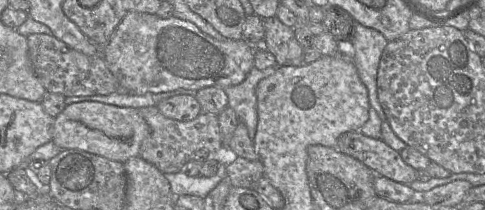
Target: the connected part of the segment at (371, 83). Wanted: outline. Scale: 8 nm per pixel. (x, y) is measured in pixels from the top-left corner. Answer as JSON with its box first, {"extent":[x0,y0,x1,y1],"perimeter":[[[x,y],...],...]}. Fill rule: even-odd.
{"extent":[342,20,388,119],"perimeter":[[[354,20],[354,34],[349,41],[349,48],[345,48],[342,53],[353,60],[358,75],[368,90],[370,106],[380,119],[386,119],[386,115],[378,100],[377,75],[381,55],[388,42],[380,31]]]}

